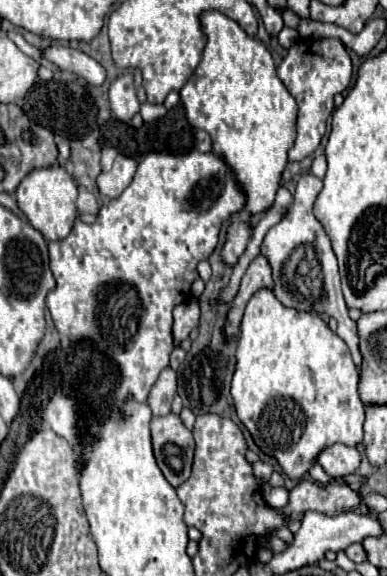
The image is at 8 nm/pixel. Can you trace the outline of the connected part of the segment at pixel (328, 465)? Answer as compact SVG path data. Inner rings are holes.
M333 444L325 450L319 452L317 456L317 464L321 464L321 468L327 472L327 476L331 478L343 478L353 474L359 468L359 452L353 446L345 446L345 444Z

